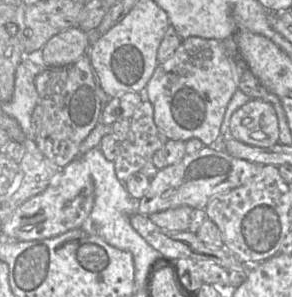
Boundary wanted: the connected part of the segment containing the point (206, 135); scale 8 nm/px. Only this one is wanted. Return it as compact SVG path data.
M189 37L182 41L175 53L165 62L158 64L145 87L145 97L154 108L154 122L169 140L201 140L205 146L221 136L220 127L226 108L239 89L239 73L235 60L227 55L222 41Z

